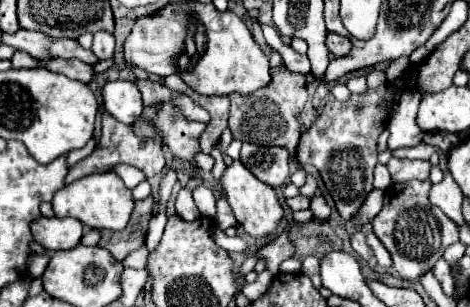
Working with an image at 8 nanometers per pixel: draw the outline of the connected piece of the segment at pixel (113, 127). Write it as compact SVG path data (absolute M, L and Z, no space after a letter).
M104 113L104 117L102 117L102 139L100 139L98 147L94 149L94 153L90 157L86 157L78 165L70 167L70 171L66 175L66 183L74 183L74 181L78 181L78 179L82 179L86 175L92 175L92 173L106 173L118 163L126 163L126 165L132 165L132 167L144 171L148 179L158 175L166 165L164 151L162 151L162 139L160 139L158 133L154 137L150 137L150 139L144 139L144 137L136 135L134 125L118 123L112 115Z

